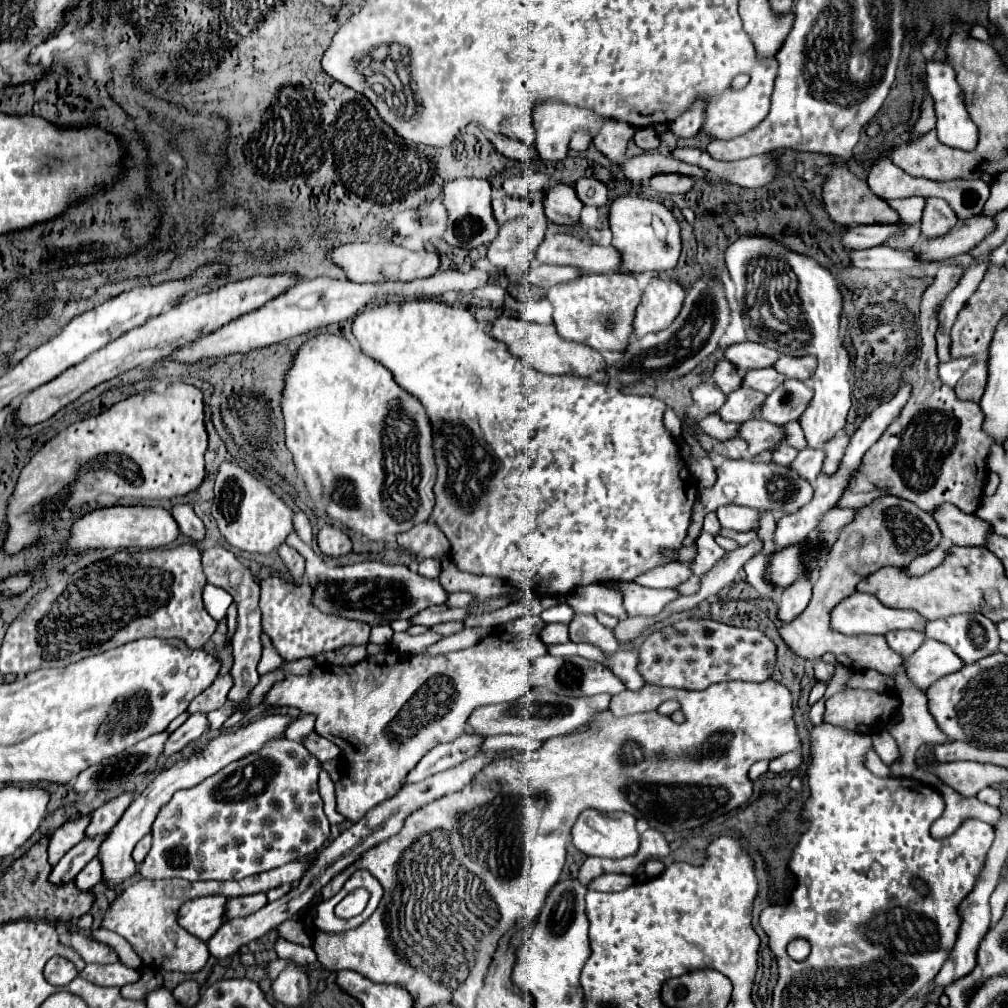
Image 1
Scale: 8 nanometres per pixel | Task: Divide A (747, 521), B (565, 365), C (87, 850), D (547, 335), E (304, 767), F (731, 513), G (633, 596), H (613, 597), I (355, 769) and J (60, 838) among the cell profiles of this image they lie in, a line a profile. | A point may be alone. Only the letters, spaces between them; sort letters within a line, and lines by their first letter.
A F
B D
C
E
G
H
I
J

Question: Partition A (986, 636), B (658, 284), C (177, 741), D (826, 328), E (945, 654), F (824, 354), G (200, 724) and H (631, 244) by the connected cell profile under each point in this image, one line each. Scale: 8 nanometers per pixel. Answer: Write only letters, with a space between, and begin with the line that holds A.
A
B
C G
D F
E
H

